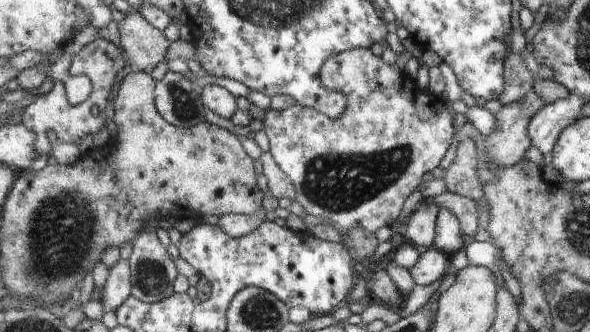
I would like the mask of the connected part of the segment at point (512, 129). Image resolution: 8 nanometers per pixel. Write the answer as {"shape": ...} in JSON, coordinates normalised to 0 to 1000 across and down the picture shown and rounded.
{"shape":[[[900,262],[890,298],[883,298],[880,310],[856,316],[839,340],[842,383],[832,413],[820,416],[829,479],[839,485],[846,503],[873,497],[885,485],[890,455],[900,443],[893,377],[914,340],[914,328],[925,316],[920,292],[914,292]]]}

